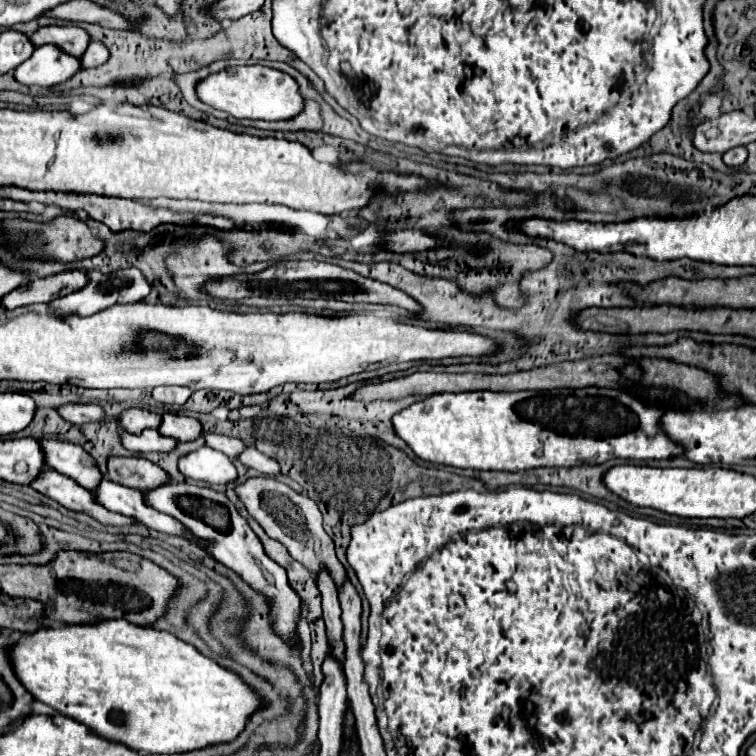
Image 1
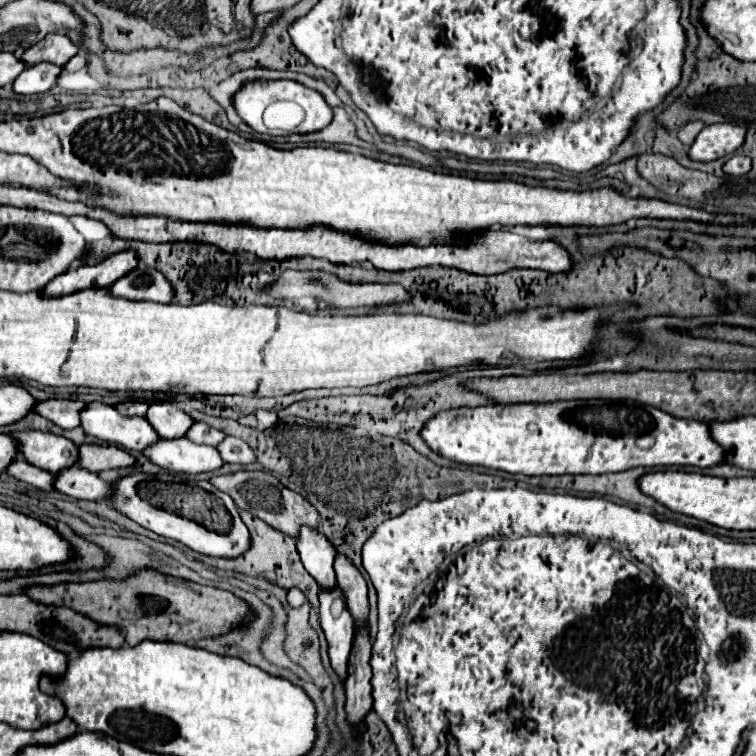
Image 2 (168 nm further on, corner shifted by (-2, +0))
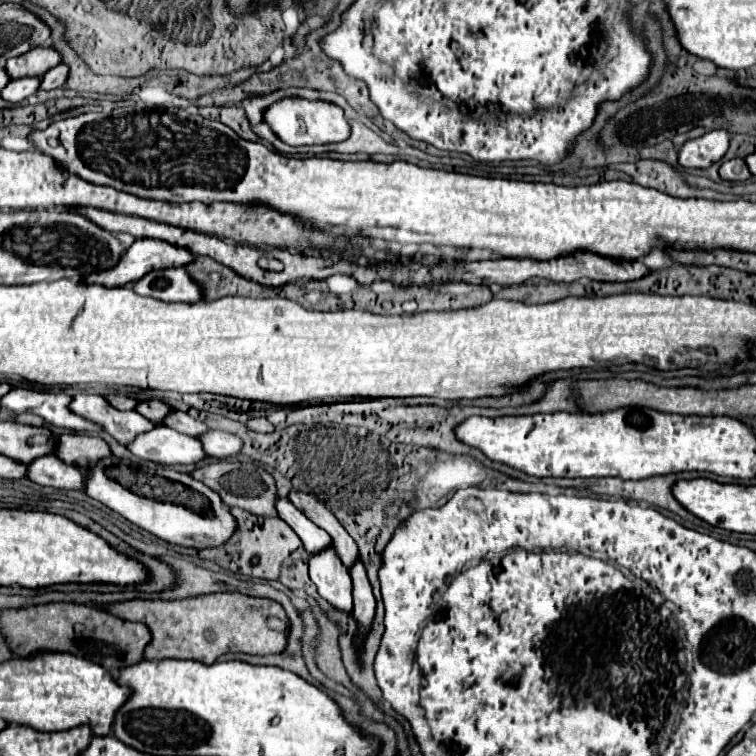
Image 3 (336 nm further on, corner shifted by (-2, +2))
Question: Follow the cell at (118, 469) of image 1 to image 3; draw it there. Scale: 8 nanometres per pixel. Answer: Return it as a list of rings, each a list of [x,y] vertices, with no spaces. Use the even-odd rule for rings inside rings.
[[[62,434],[58,436],[58,450],[54,450],[54,456],[58,456],[66,464],[88,468],[100,458],[110,456],[110,448],[102,438],[96,436]]]

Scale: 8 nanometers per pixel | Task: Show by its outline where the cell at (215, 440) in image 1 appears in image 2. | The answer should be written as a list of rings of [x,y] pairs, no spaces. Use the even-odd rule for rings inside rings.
[[[196,422],[196,424],[188,430],[186,436],[188,436],[192,442],[196,442],[196,444],[208,444],[208,446],[218,446],[218,442],[222,442],[222,440],[226,438],[224,432],[212,428],[212,426],[204,424],[204,422]]]

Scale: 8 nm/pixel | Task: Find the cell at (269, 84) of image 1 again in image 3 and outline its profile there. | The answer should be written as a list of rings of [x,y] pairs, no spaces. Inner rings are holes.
[[[284,98],[272,104],[264,112],[264,122],[272,126],[278,138],[290,146],[310,146],[310,144],[334,144],[344,142],[350,136],[350,124],[344,112],[330,102],[310,102],[302,98]]]

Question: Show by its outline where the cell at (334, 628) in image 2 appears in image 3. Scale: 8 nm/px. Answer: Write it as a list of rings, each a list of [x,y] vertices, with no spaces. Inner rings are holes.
[[[326,546],[318,554],[310,554],[308,558],[310,580],[316,584],[318,594],[328,600],[334,608],[344,612],[352,612],[352,582],[346,566],[342,566],[338,554],[334,554],[334,546]]]

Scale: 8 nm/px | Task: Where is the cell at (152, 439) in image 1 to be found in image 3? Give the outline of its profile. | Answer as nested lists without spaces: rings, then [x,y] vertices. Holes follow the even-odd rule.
[[[96,394],[74,396],[70,402],[70,410],[74,410],[74,414],[106,428],[106,432],[112,438],[116,438],[120,444],[128,444],[138,434],[154,428],[154,424],[148,418],[142,418],[142,414],[138,414],[136,410],[130,410],[130,412],[116,410],[102,396],[96,396]]]

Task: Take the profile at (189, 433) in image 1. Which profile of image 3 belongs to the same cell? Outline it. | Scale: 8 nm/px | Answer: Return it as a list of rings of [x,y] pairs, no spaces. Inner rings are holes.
[[[142,400],[136,406],[136,412],[142,414],[144,418],[148,418],[150,422],[160,422],[172,408],[168,404],[164,404],[162,400]]]

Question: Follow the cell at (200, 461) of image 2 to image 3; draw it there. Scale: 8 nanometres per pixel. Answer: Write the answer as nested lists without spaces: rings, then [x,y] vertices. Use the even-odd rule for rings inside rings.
[[[156,426],[146,434],[138,434],[138,438],[126,444],[126,448],[134,456],[156,464],[196,464],[206,456],[198,438],[166,426]]]

